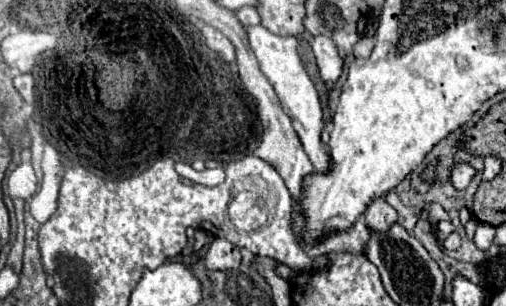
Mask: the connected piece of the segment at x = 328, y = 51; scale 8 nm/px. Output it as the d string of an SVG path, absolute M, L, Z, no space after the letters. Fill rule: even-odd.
M315 36L311 48L315 54L315 62L317 62L321 80L327 86L335 84L343 72L343 58L337 54L335 44L327 36Z

